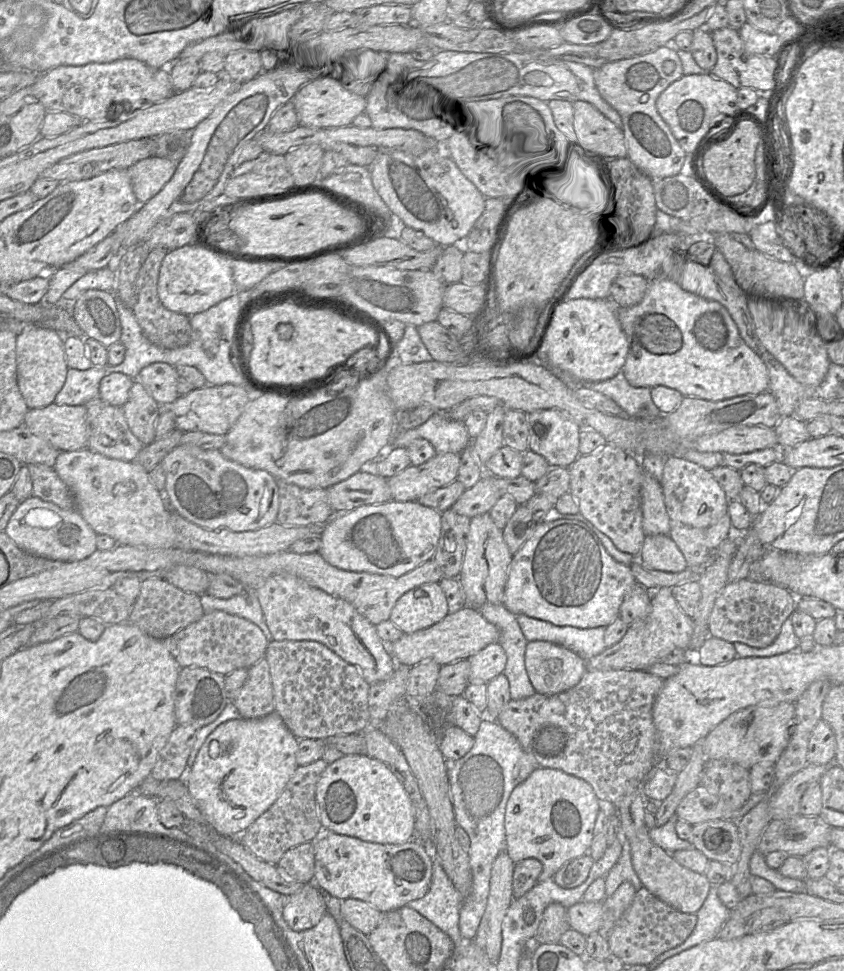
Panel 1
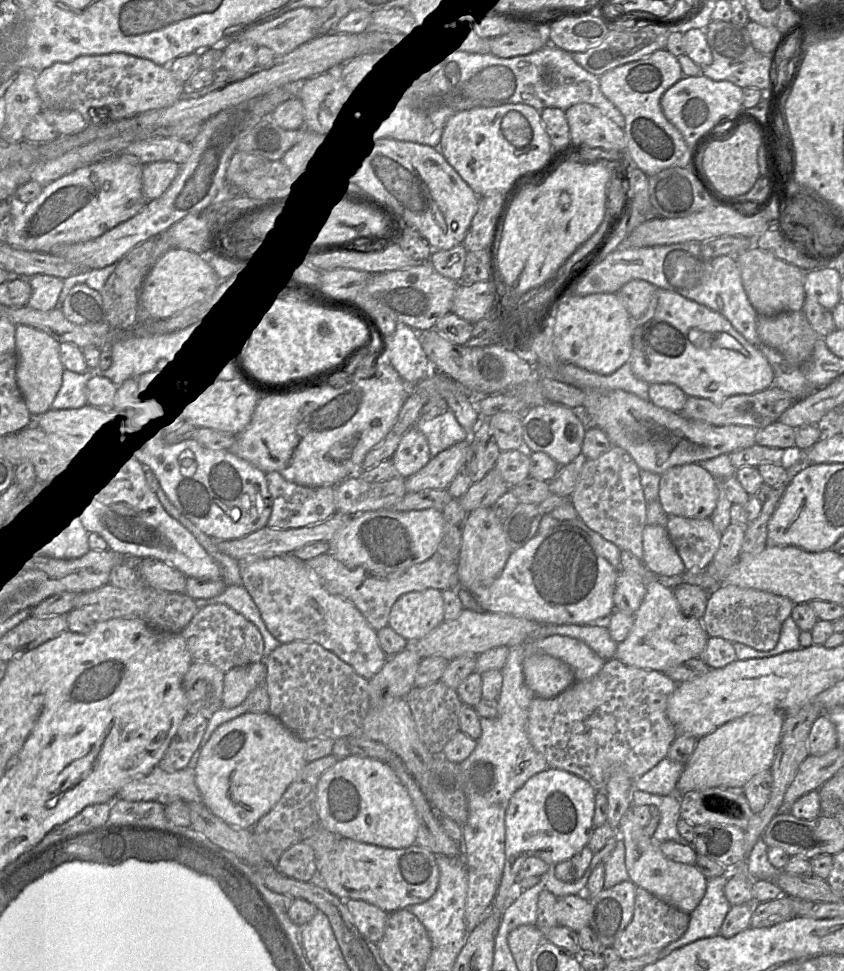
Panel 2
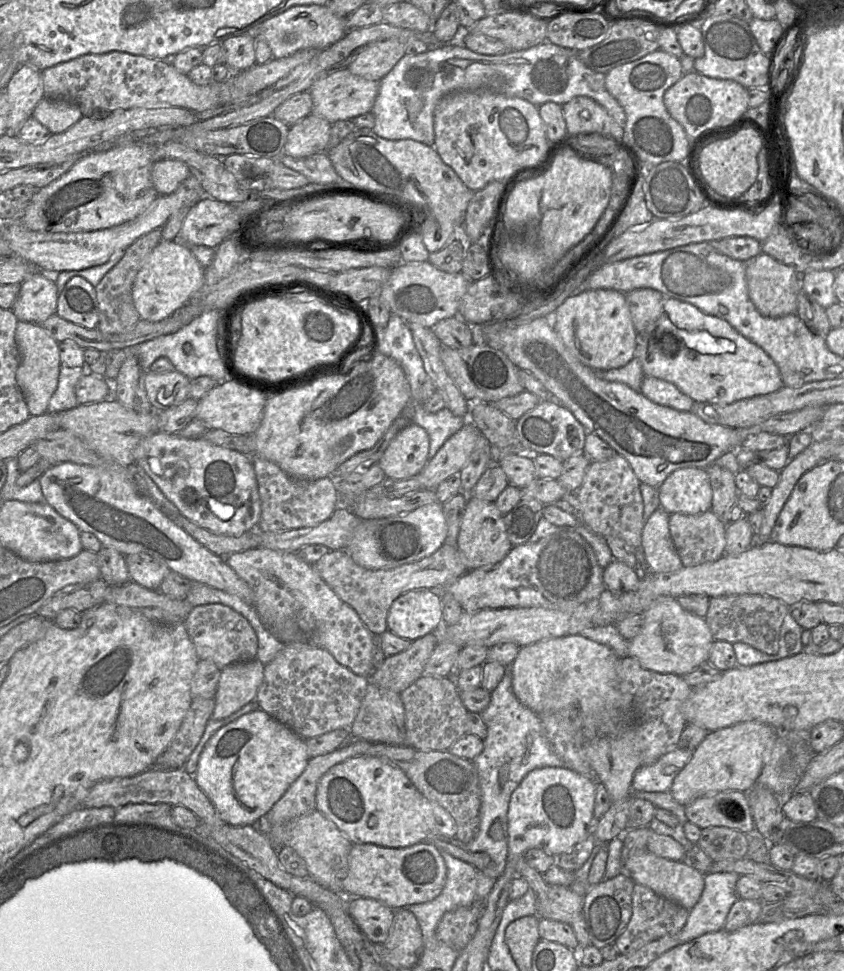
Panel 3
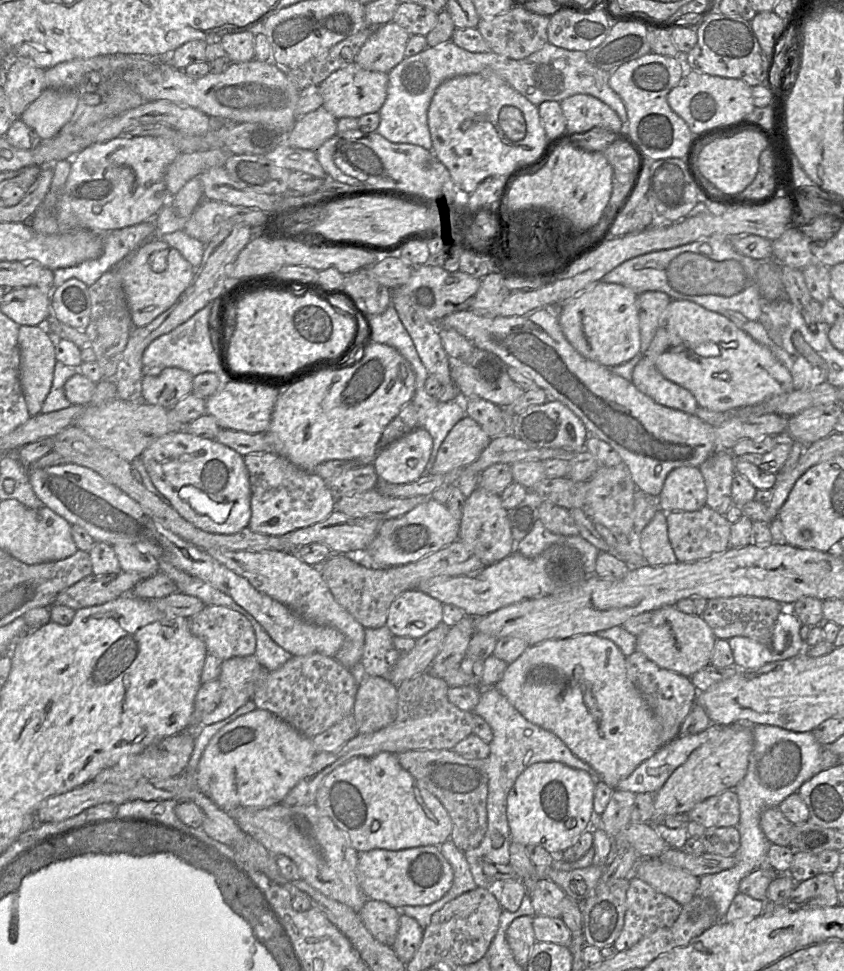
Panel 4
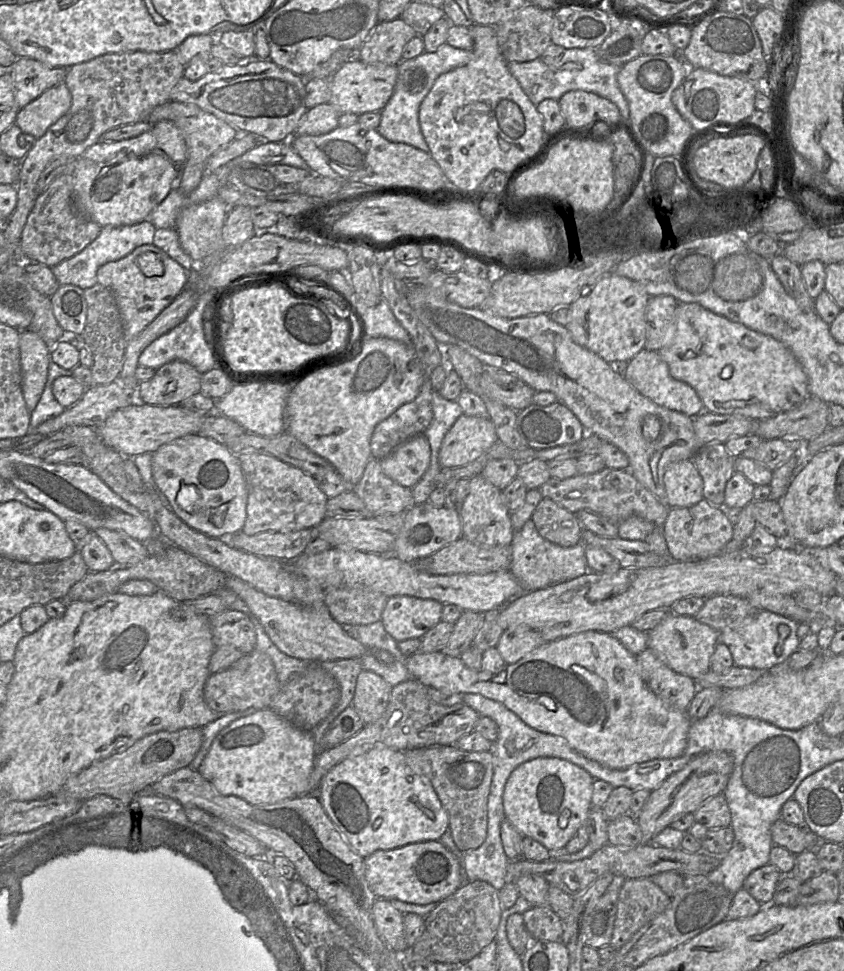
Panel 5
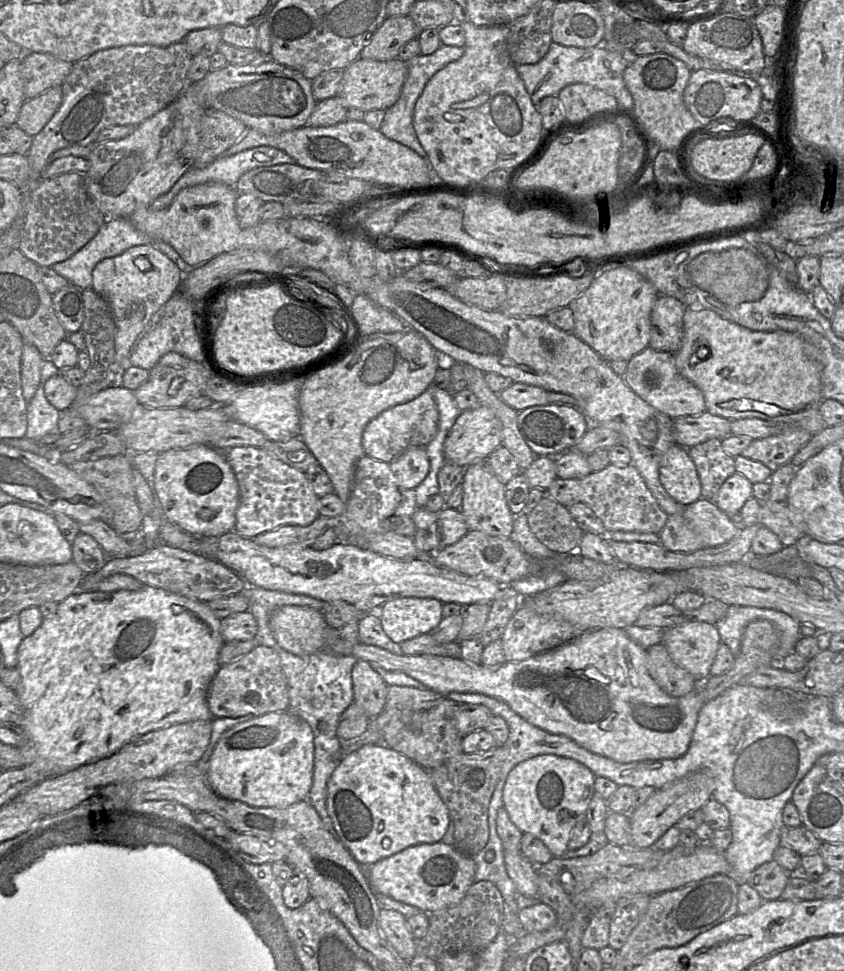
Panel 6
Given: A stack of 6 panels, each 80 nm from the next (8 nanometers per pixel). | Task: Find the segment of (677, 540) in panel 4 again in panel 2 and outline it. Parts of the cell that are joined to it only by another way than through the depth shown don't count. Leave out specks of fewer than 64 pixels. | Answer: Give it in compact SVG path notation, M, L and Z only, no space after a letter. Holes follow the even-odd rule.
M667 516L666 528L686 571L703 572L719 549L722 537L711 518Z

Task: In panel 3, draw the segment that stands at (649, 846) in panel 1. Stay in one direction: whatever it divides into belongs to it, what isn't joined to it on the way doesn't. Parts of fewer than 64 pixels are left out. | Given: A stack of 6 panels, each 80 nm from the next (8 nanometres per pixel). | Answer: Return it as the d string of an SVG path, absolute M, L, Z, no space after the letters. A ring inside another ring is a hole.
M647 849L636 852L624 864L624 871L635 884L649 887L658 895L675 902L688 911L699 901L704 889L704 875L685 861L672 861L656 856Z

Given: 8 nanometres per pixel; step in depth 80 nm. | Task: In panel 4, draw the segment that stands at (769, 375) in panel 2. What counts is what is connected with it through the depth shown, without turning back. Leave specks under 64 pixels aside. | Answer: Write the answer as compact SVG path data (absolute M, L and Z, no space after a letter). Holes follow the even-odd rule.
M672 299L648 350L641 355L648 357L666 379L689 390L699 407L714 412L753 406L770 397L794 390L789 370L769 348L756 342L725 316L686 300Z

